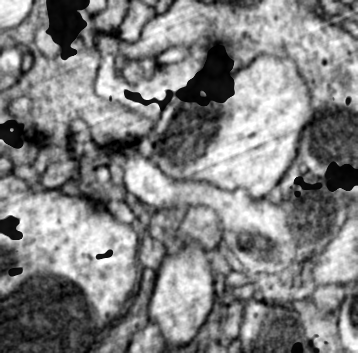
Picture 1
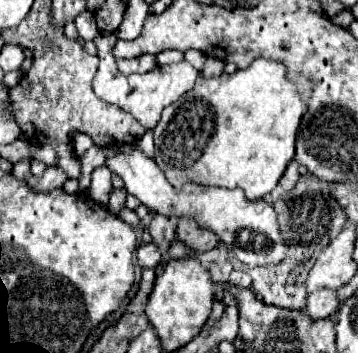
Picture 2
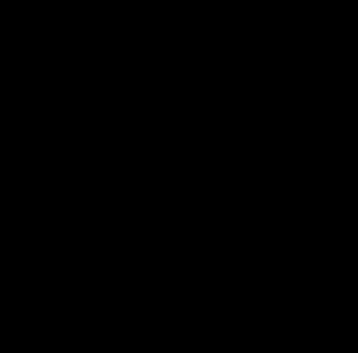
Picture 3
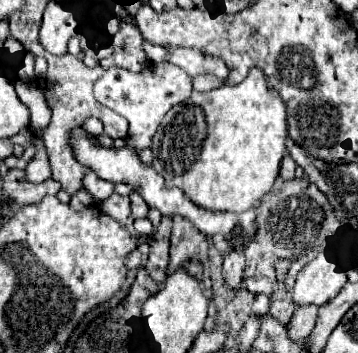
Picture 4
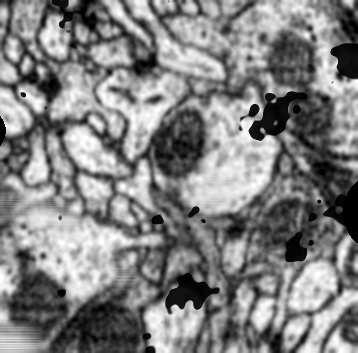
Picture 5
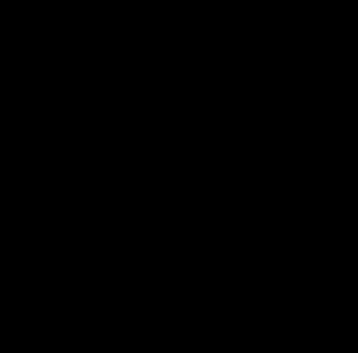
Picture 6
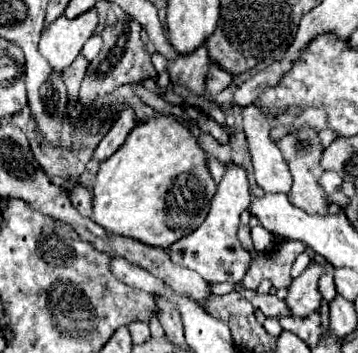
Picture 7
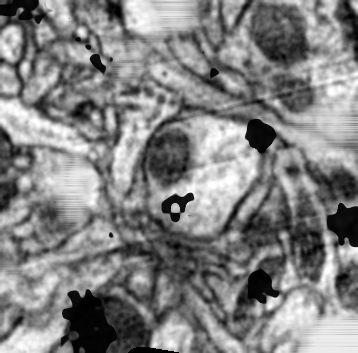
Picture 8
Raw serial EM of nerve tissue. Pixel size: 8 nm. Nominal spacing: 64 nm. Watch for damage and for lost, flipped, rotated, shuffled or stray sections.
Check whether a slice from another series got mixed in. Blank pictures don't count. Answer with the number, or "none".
none

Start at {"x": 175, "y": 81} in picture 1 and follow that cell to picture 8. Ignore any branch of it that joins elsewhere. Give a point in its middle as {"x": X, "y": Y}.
{"x": 143, "y": 106}

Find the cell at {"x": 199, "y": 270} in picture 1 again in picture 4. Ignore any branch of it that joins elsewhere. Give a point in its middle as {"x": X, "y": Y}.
{"x": 173, "y": 318}

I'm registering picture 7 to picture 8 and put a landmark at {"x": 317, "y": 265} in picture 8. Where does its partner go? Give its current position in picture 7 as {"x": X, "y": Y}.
{"x": 45, "y": 82}

